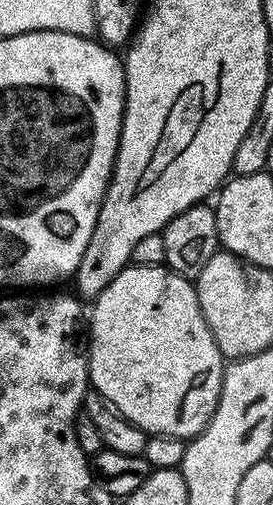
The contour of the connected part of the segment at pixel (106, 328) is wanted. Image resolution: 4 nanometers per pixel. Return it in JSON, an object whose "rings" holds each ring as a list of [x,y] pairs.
{"rings":[[[129,264],[100,292],[98,298],[94,299],[93,306],[95,306],[95,311],[91,314],[89,382],[94,390],[101,392],[101,396],[105,396],[105,400],[113,403],[117,408],[117,412],[121,412],[121,416],[125,416],[125,420],[137,424],[137,428],[141,428],[149,436],[164,434],[165,436],[190,440],[195,435],[202,434],[219,403],[219,393],[223,387],[225,359],[213,340],[213,332],[209,332],[209,328],[205,324],[205,316],[199,307],[194,285],[188,279],[182,278],[179,274],[174,274],[172,270],[168,270],[166,265],[133,266]]]}

